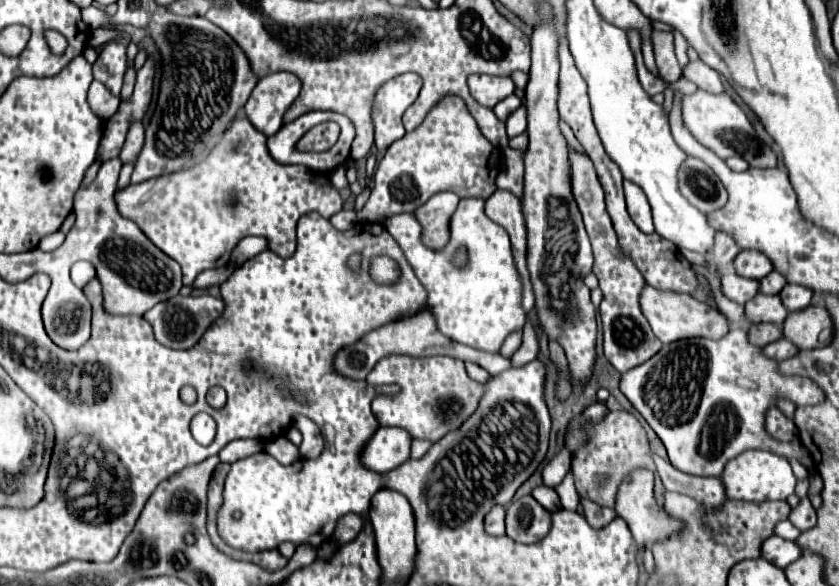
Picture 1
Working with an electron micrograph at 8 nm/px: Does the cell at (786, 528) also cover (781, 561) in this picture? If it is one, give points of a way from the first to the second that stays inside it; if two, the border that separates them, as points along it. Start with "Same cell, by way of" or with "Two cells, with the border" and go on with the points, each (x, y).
Two cells, with the border (774, 534), (778, 535), (779, 537), (782, 537), (783, 539), (786, 539), (787, 541), (795, 541)

